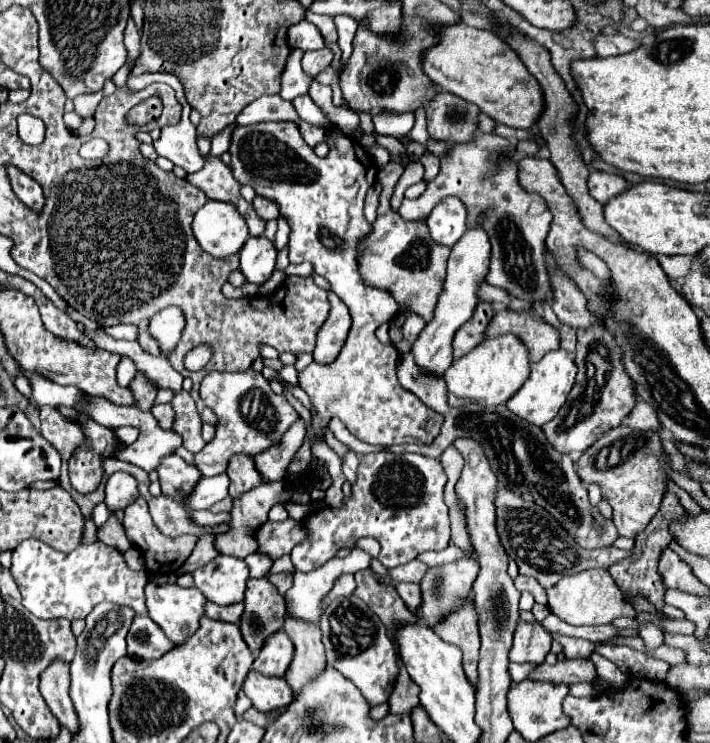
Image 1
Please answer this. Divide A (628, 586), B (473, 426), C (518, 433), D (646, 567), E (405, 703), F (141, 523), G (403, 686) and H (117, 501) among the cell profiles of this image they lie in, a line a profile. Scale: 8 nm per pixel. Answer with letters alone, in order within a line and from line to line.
A D
B C
E G
F
H

